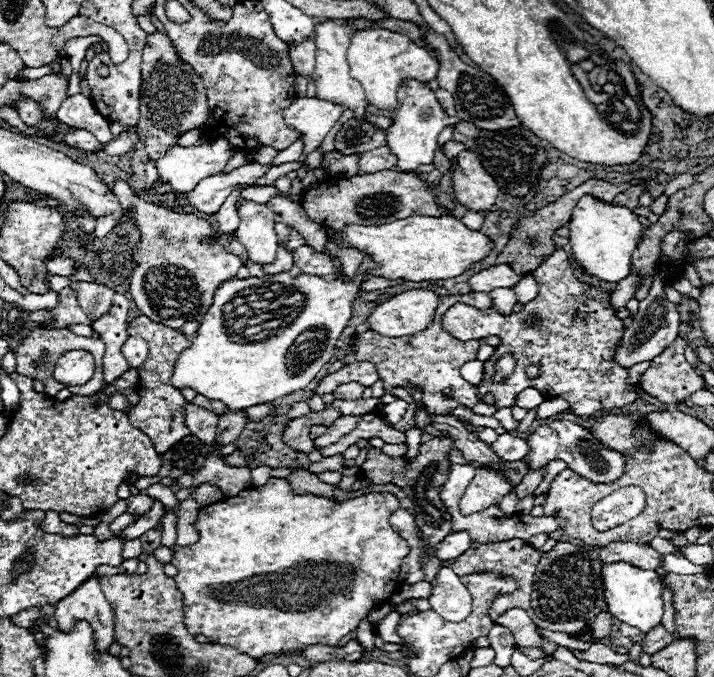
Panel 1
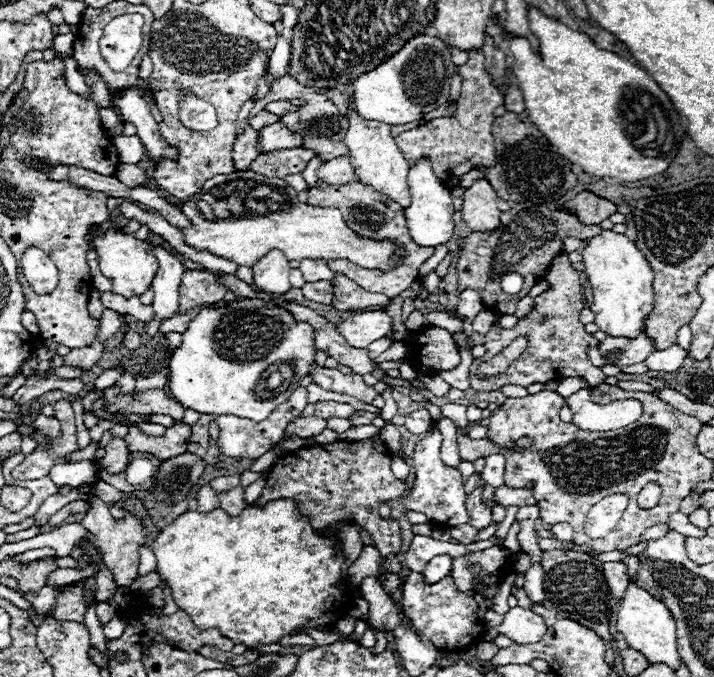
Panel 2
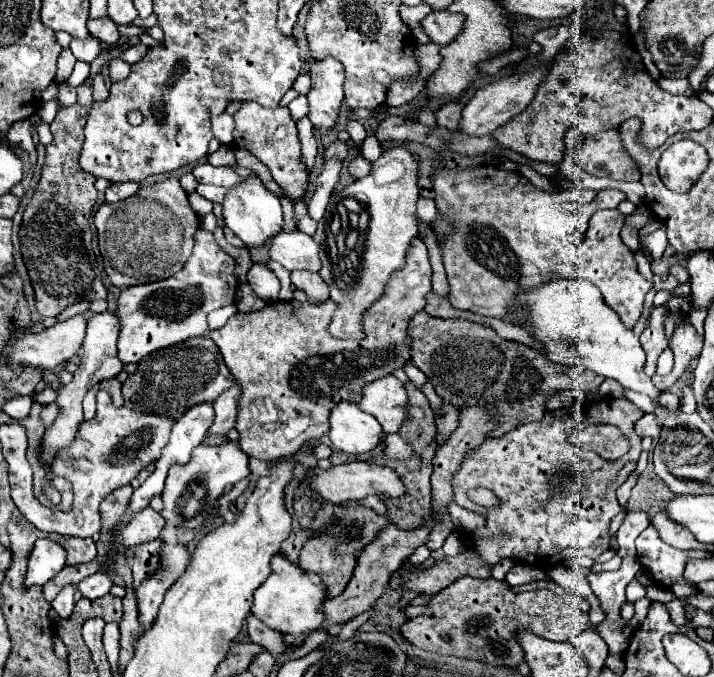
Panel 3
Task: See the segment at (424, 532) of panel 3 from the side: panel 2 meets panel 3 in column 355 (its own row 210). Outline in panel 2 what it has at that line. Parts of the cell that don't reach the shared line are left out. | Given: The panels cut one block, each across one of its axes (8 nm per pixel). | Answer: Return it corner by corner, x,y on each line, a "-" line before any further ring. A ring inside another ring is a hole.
588,190
580,192
576,198
566,202
564,206
570,212
574,212
580,218
580,222
584,222
584,224
598,224
616,212
616,204
612,204
610,200
600,198

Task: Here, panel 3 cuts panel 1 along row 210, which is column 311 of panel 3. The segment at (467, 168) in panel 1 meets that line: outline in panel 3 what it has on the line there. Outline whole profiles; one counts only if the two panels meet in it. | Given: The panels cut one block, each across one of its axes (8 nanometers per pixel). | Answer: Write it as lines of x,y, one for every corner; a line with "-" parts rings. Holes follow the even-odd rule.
348,462
342,466
332,466
330,470
314,468
314,472
310,472
306,478
310,480
310,488
332,504
342,504
348,500
362,500
368,496
378,496
384,502
384,498
400,498
406,492
406,486
402,484
394,468
378,466
372,462

